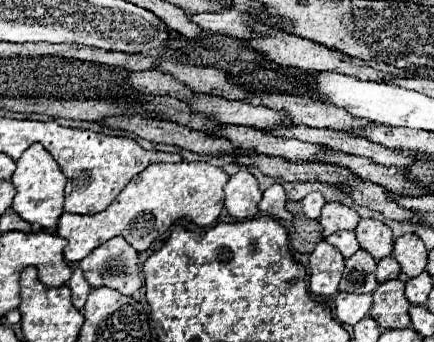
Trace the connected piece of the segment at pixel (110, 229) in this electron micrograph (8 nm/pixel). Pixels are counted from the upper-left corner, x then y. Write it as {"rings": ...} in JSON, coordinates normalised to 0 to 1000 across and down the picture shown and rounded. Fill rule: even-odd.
{"rings":[[[412,474],[412,480],[353,480],[353,485],[339,485],[325,509],[316,509],[283,556],[279,567],[260,585],[260,596],[228,620],[228,626],[214,626],[214,632],[182,632],[182,626],[159,626],[150,620],[136,643],[136,667],[131,667],[131,684],[141,696],[154,702],[154,719],[145,731],[145,749],[154,766],[182,766],[191,760],[210,731],[219,731],[224,719],[233,719],[237,708],[256,702],[260,690],[283,690],[316,737],[334,737],[348,725],[348,713],[376,690],[408,643],[431,643],[449,661],[486,661],[509,614],[514,614],[514,544],[523,538],[528,515],[509,497],[509,491],[495,491],[477,474]]]}

